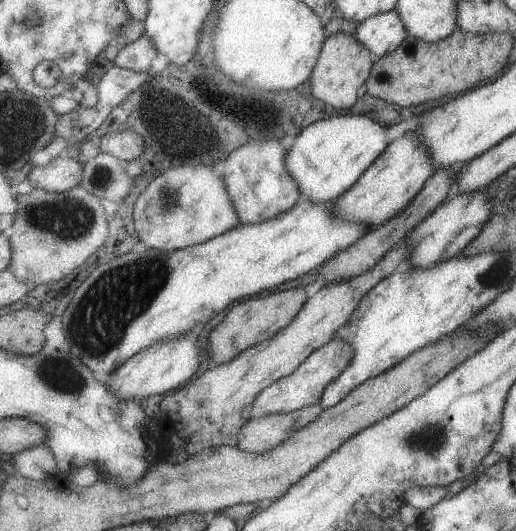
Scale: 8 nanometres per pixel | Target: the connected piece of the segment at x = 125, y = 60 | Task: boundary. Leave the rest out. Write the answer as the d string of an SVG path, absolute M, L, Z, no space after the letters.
M143 34L137 41L125 47L119 47L119 52L114 62L120 68L144 72L151 69L151 63L157 59L159 54L155 42L151 37Z

